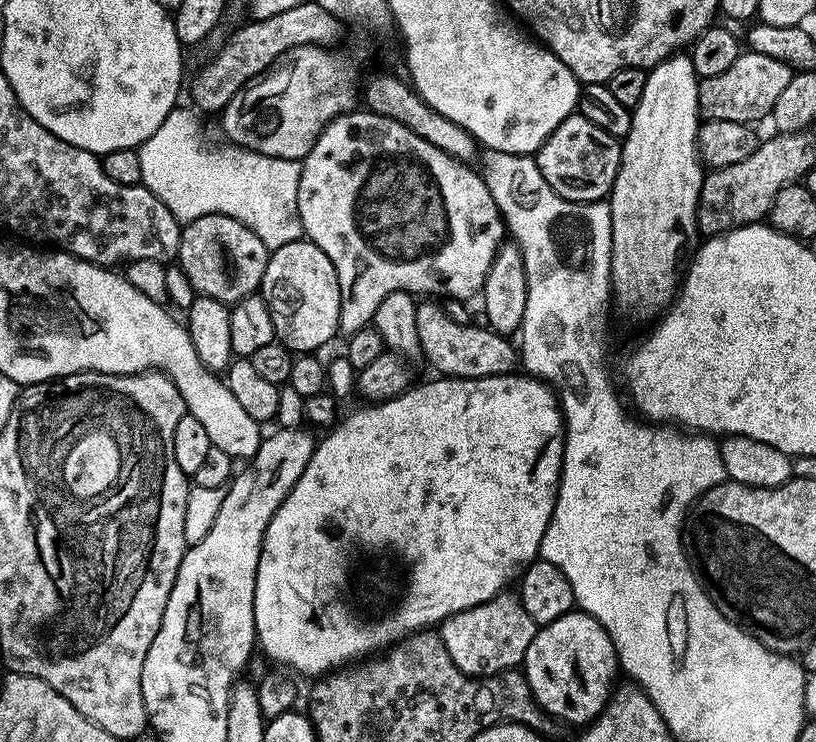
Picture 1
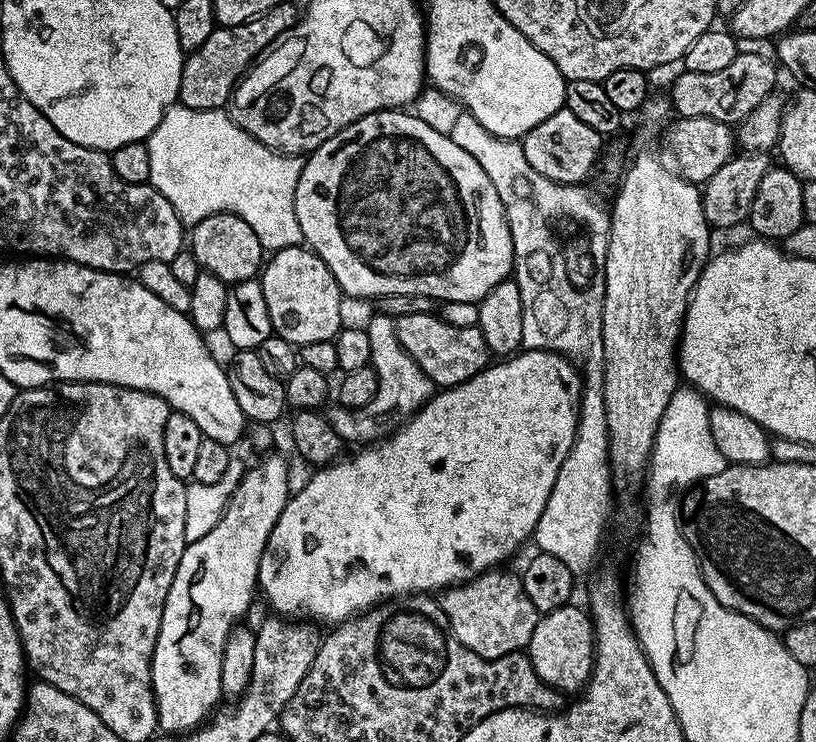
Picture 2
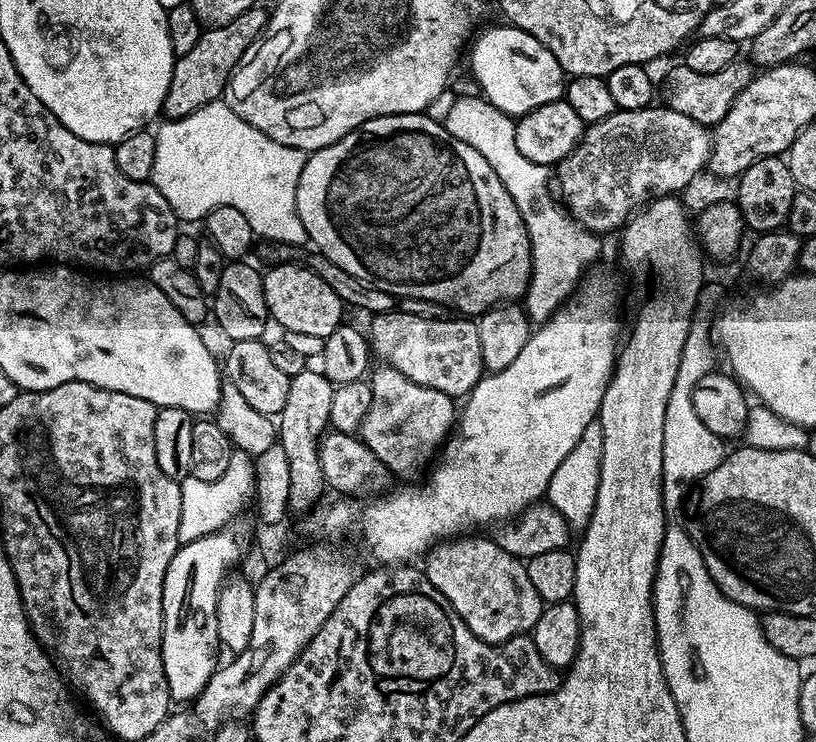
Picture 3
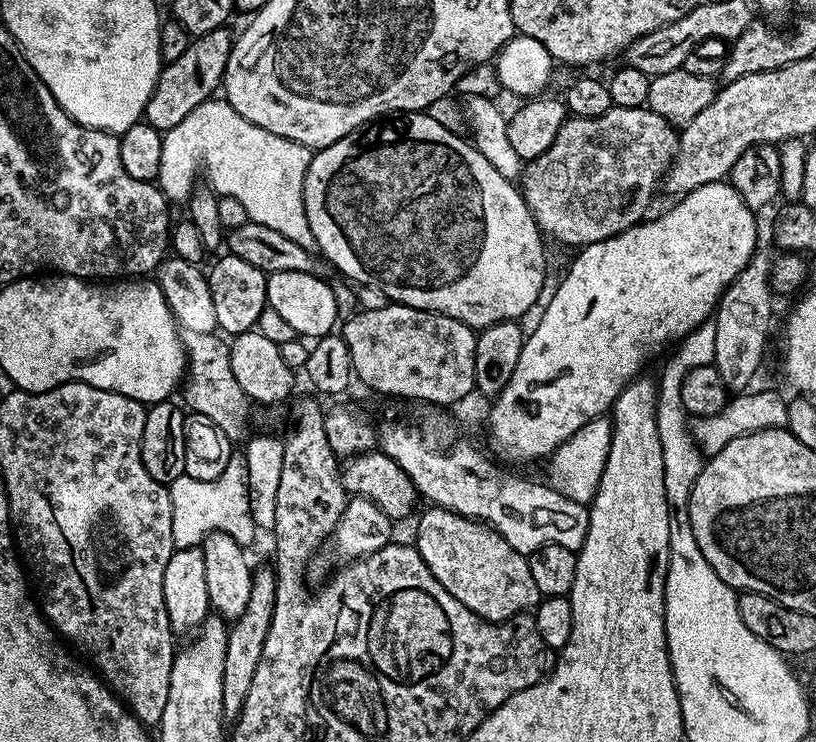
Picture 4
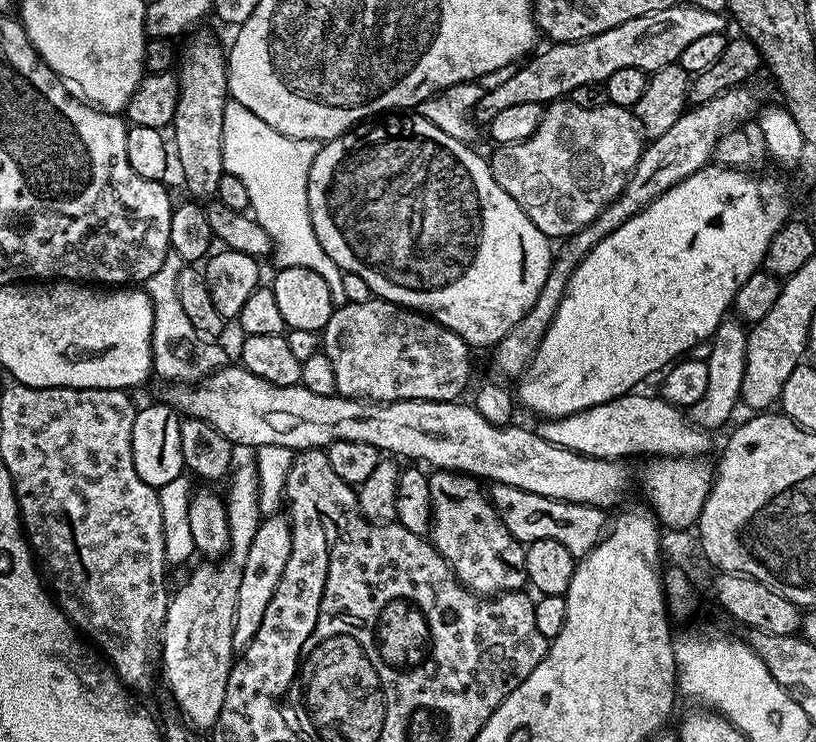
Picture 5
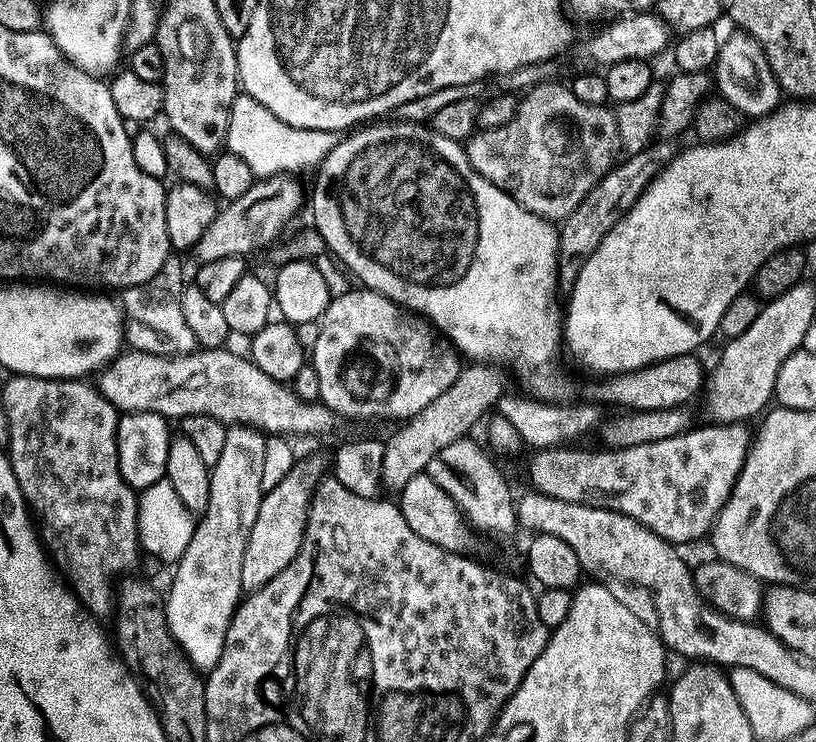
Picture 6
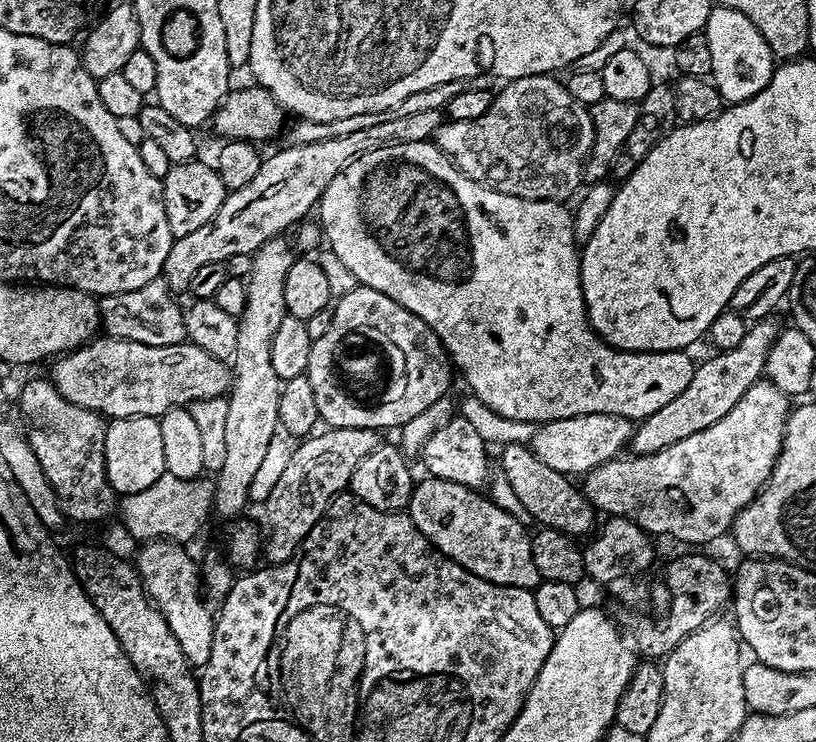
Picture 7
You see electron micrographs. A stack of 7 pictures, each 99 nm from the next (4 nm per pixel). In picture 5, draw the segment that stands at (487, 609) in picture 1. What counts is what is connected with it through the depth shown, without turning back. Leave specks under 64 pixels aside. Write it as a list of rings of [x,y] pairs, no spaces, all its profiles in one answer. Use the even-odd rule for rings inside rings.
[[[436,470],[428,476],[428,485],[432,499],[430,539],[442,554],[442,558],[454,570],[461,584],[481,598],[495,598],[501,592],[521,591],[528,584],[528,575],[524,569],[525,545],[516,540],[514,534],[510,534],[492,505],[489,493],[480,489],[481,481],[455,470]]]

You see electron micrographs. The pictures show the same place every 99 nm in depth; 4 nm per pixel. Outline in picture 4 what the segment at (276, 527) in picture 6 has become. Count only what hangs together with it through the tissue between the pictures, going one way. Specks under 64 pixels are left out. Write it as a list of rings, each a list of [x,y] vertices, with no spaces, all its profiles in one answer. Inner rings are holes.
[[[257,567],[252,574],[250,586],[250,602],[246,602],[246,610],[229,627],[226,642],[226,662],[222,670],[222,706],[224,719],[234,722],[239,718],[243,702],[247,698],[254,672],[262,656],[263,643],[266,642],[267,631],[270,630],[271,616],[275,610],[276,574],[271,567]]]

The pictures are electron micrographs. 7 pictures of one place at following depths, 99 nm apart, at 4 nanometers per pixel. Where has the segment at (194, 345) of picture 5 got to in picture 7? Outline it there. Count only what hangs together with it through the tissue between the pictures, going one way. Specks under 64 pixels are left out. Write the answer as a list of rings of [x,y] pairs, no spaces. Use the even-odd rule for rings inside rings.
[[[157,278],[138,290],[99,297],[98,320],[107,335],[117,336],[119,340],[133,340],[158,346],[183,344],[188,335],[184,308],[175,299],[179,300],[167,282]]]

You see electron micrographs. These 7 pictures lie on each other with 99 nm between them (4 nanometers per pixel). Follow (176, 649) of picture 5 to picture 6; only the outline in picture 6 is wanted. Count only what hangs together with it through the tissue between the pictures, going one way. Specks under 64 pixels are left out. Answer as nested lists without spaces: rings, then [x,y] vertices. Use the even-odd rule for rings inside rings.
[[[238,424],[228,428],[226,434],[226,443],[222,446],[222,458],[210,469],[212,477],[210,478],[210,502],[206,511],[202,514],[204,520],[195,525],[190,538],[190,546],[186,546],[186,554],[182,554],[180,560],[175,561],[174,568],[176,573],[172,576],[172,589],[166,592],[166,618],[168,619],[168,629],[170,634],[176,640],[176,644],[184,651],[185,658],[195,666],[196,671],[201,674],[207,674],[218,662],[222,655],[223,643],[226,642],[227,628],[230,626],[231,618],[236,612],[237,604],[242,599],[242,554],[246,554],[246,542],[250,542],[250,530],[254,530],[254,522],[258,518],[258,506],[262,502],[265,490],[262,486],[262,470],[266,464],[266,436],[258,428],[250,428],[247,424]]]

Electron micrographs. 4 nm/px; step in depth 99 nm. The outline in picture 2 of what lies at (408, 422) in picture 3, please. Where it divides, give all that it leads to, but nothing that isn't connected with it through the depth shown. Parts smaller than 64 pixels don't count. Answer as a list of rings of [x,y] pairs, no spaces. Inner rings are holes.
[[[372,314],[366,323],[366,331],[370,338],[370,354],[372,355],[371,368],[376,371],[378,378],[378,390],[370,402],[361,408],[341,408],[333,406],[326,412],[330,426],[341,438],[348,440],[352,446],[367,446],[373,442],[379,442],[385,436],[395,433],[400,425],[411,420],[417,411],[424,407],[438,391],[438,385],[428,377],[426,370],[414,362],[410,354],[398,342],[398,330],[395,319],[389,316]]]

